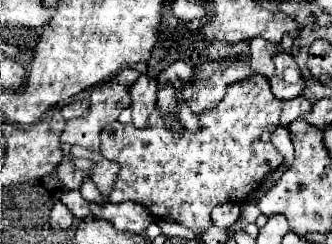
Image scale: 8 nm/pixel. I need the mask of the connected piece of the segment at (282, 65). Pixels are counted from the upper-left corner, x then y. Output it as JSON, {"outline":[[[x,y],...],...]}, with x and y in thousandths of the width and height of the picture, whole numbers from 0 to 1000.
{"outline":[[[837,217],[825,234],[825,266],[831,266],[831,291],[813,316],[813,348],[831,406],[867,414],[867,406],[898,398],[916,365],[916,324],[886,234],[867,217]]]}

